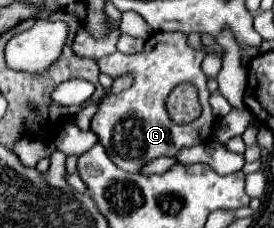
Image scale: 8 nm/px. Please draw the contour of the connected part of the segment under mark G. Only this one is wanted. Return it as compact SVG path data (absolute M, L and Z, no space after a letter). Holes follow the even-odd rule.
M156 32L146 40L144 50L138 54L128 56L114 52L106 58L106 64L98 60L100 72L108 74L110 78L124 74L134 76L132 86L120 94L108 94L102 100L96 116L90 120L90 130L96 132L98 142L106 148L106 154L118 168L138 174L150 160L158 156L176 156L182 148L206 144L212 140L216 118L208 104L210 92L206 88L206 76L200 68L204 54L206 52L202 50L192 50L186 44L186 36L182 32ZM184 82L190 82L198 88L202 114L190 124L176 124L168 116L166 98L178 84Z

